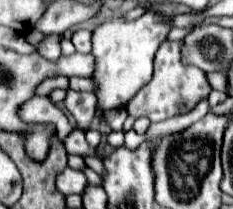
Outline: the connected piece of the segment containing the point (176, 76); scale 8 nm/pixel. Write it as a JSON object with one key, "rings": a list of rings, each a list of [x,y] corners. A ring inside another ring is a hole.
{"rings":[[[164,41],[158,49],[154,58],[154,71],[150,83],[146,83],[142,89],[134,95],[134,99],[130,99],[130,103],[126,105],[128,113],[132,117],[142,117],[146,115],[150,121],[164,121],[168,117],[174,117],[178,113],[186,113],[190,109],[194,109],[194,105],[198,103],[198,99],[208,97],[210,93],[210,85],[206,81],[206,75],[202,69],[196,67],[184,67],[184,75],[182,77],[182,65],[180,65],[180,43],[178,41]],[[184,103],[184,109],[180,109],[178,105]]]}

